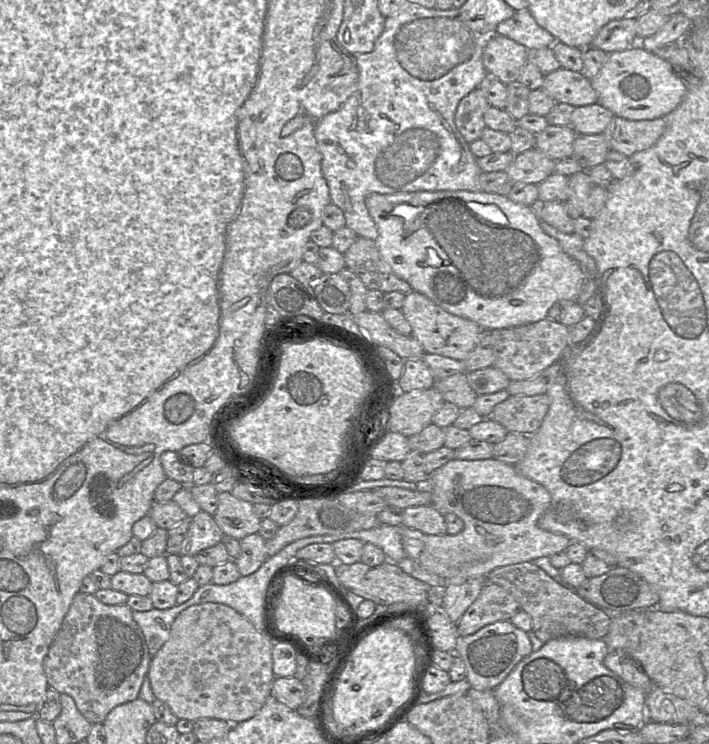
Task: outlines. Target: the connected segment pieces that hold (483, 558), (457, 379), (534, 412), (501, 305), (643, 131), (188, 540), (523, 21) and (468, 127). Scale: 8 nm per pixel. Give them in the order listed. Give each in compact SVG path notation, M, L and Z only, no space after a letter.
M495 458L482 459L482 460L461 460L453 459L445 465L436 469L429 475L430 482L432 484L432 505L441 514L446 515L447 513L454 513L460 517L464 522L463 530L455 535L444 534L444 535L425 535L425 545L420 553L417 562L428 572L437 574L447 580L447 587L451 583L463 583L468 579L473 578L486 578L486 576L494 569L518 564L522 562L531 562L540 557L551 557L554 554L565 551L572 543L568 537L562 534L555 534L546 530L541 529L538 526L538 520L544 515L550 507L551 495L549 491L541 484L524 477L514 465L507 464Z
M456 373L436 379L434 387L445 402L451 402L460 409L471 408L478 396L469 385L467 373Z
M548 394L510 395L497 404L490 417L501 424L509 433L531 435L544 420L550 407Z
M419 191L396 194L371 193L366 197L368 212L378 229L375 243L381 257L398 277L406 281L412 290L419 292L445 311L478 324L483 330L511 328L538 322L547 318L550 308L559 301L576 301L585 274L580 264L567 255L559 242L547 235L540 226L540 220L530 206L515 203L507 196L486 192L470 191Z
M615 116L604 132L611 150L627 157L652 147L665 130L665 120L628 120Z
M200 511L189 520L189 529L182 541L179 556L196 556L201 550L222 542L223 537L224 534L214 517Z
M528 9L516 11L511 18L499 23L497 35L507 37L529 51L552 47L556 42L549 32L537 24Z
M480 88L462 98L455 113L455 125L467 143L480 139L486 128L484 115L490 107Z

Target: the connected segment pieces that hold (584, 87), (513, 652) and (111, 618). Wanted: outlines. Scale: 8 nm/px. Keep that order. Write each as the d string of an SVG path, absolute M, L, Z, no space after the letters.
M562 67L544 76L542 89L557 104L579 107L598 102L597 93L589 79L581 72Z
M511 621L488 624L469 636L459 636L455 655L465 663L466 679L472 688L494 690L526 656L533 652L528 633L517 628Z
M78 592L49 647L43 665L49 687L71 696L89 722L103 724L113 708L138 697L151 658L144 634L127 604L108 605L100 602L95 595Z

